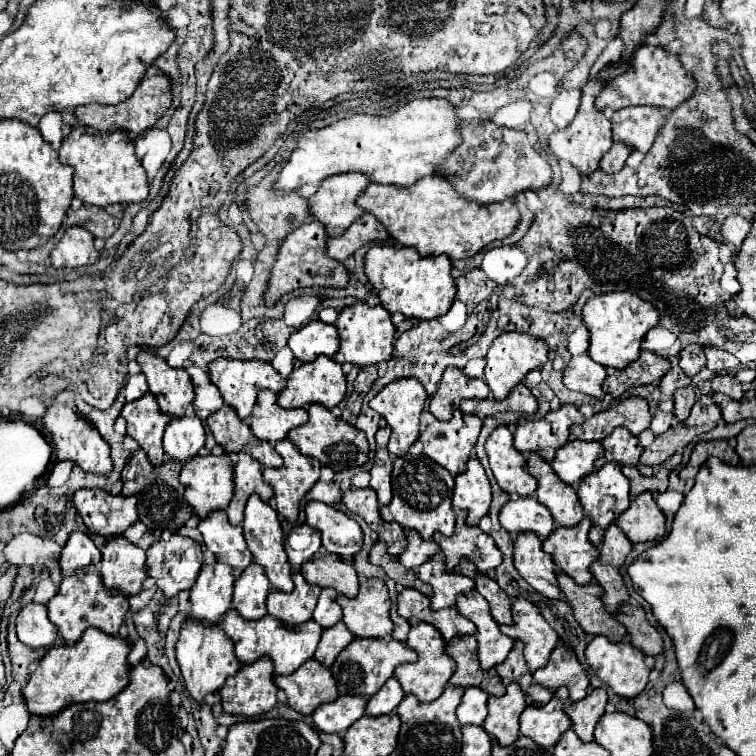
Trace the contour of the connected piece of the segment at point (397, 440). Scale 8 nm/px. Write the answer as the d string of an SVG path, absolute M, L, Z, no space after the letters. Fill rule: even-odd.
M400 378L400 380L394 380L390 382L388 386L382 388L382 392L378 392L368 404L372 410L376 410L392 428L392 436L390 436L390 442L388 442L388 452L394 454L394 456L402 456L416 440L418 440L418 434L420 434L420 412L426 404L426 390L424 386L414 380L414 378Z

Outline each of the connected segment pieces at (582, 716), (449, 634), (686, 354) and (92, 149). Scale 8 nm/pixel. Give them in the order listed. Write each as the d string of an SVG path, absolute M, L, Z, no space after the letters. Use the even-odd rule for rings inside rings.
M596 688L592 690L584 700L578 702L570 702L566 704L566 714L572 720L574 732L578 734L578 738L582 738L582 742L590 742L594 740L594 726L598 722L598 718L604 714L604 706L606 706L608 694L604 688Z
M422 596L422 622L432 624L446 642L464 634L476 634L476 626L462 614L458 614L456 608L432 610L428 596Z
M690 344L680 352L680 368L684 370L686 376L696 376L706 364L704 358L704 348L700 344Z
M76 126L62 140L58 154L64 164L74 166L74 196L84 204L106 208L116 202L142 202L148 196L146 172L134 154L134 140L124 130L94 132L86 126Z

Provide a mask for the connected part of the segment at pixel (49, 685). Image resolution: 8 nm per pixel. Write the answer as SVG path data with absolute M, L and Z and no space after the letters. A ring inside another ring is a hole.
M88 628L80 642L74 646L54 646L40 660L22 690L24 704L34 716L54 716L66 706L82 702L102 702L114 698L128 684L130 664L126 660L130 642L118 636L108 636L98 628Z

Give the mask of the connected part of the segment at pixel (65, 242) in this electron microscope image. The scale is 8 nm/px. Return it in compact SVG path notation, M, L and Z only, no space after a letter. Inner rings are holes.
M70 226L50 254L54 268L78 268L96 264L98 258L100 256L94 248L94 234L82 226Z

